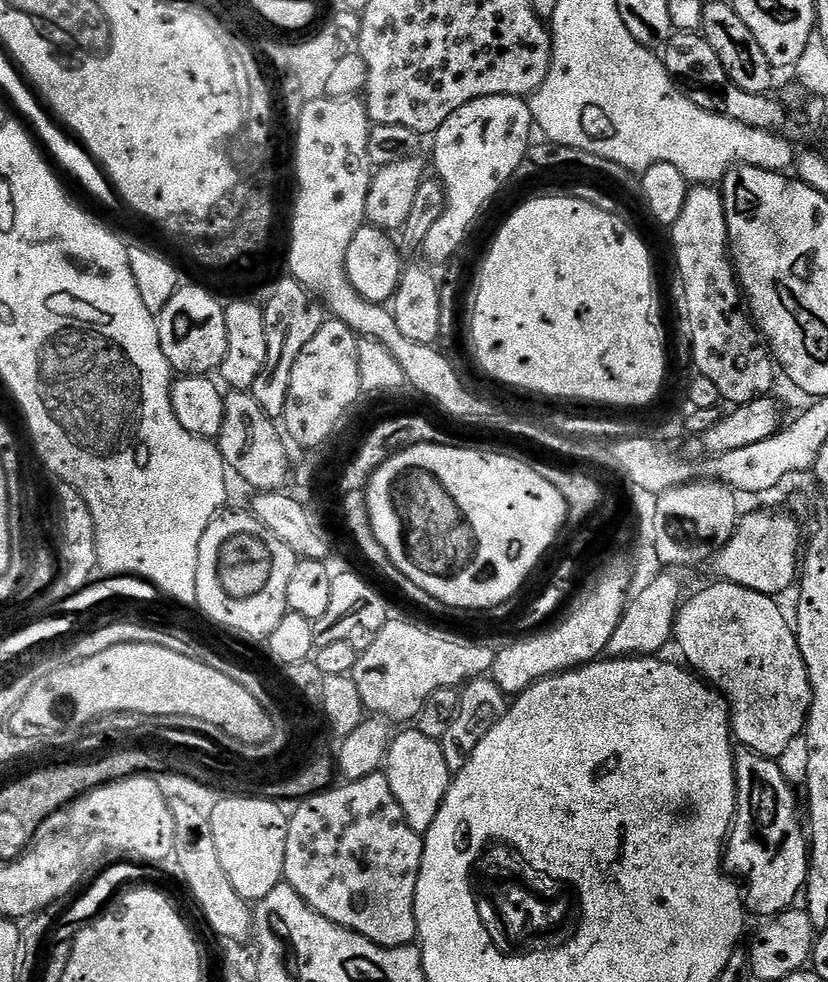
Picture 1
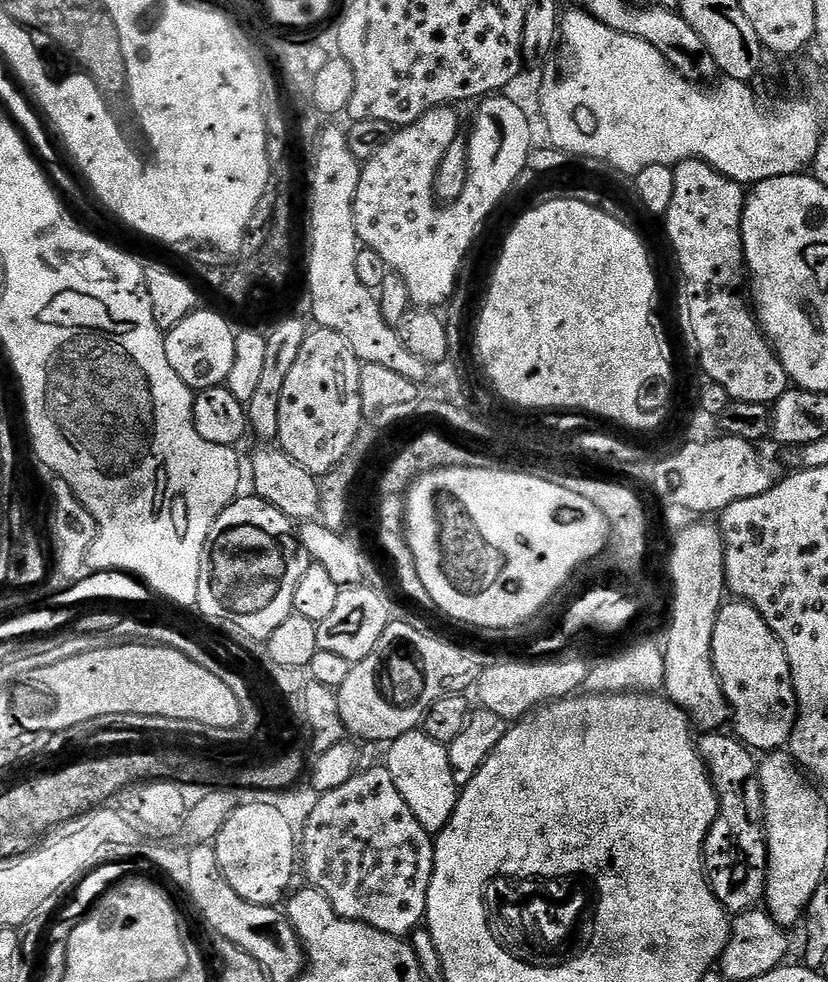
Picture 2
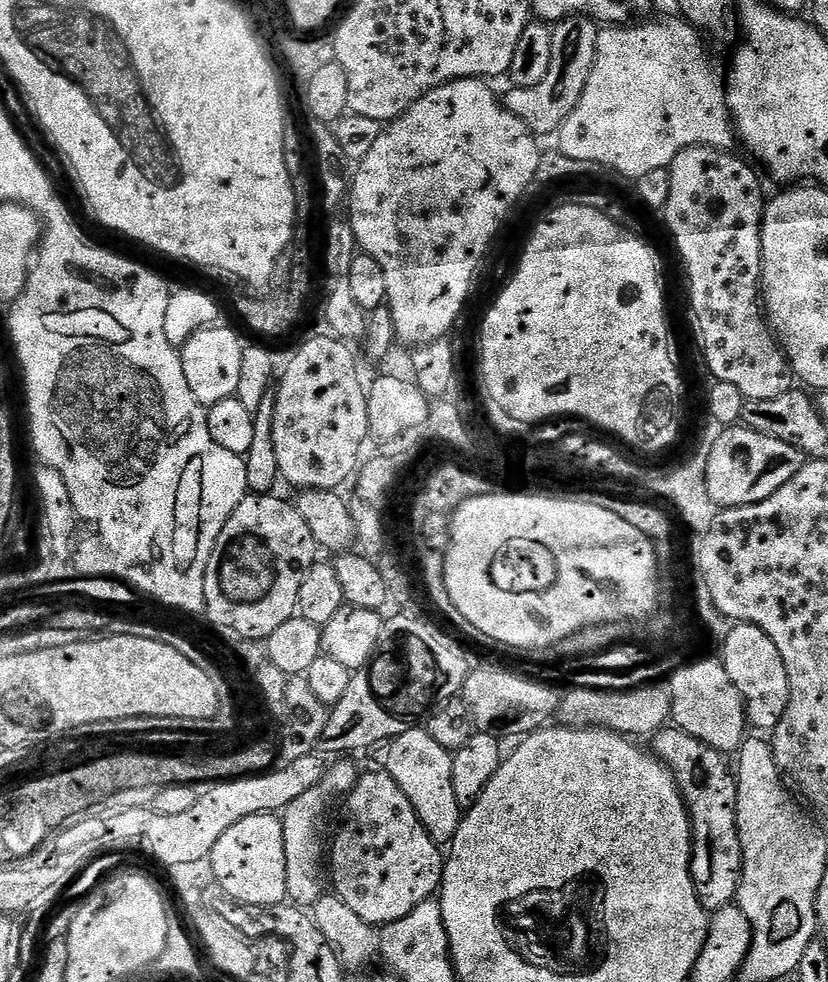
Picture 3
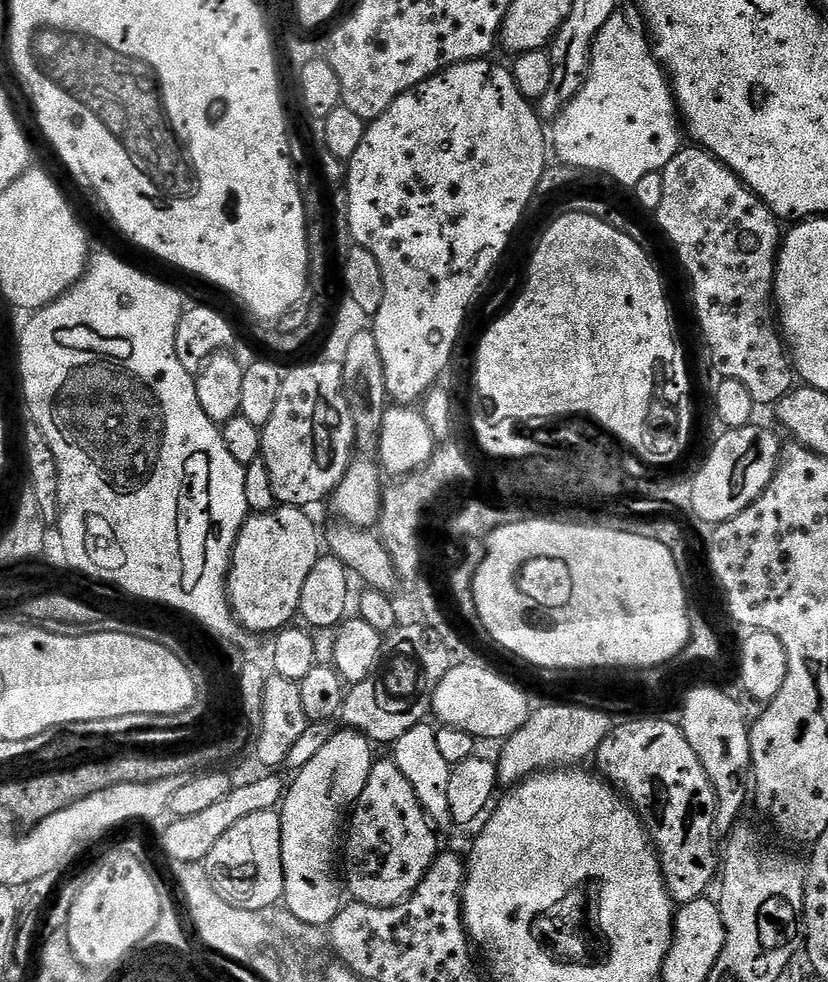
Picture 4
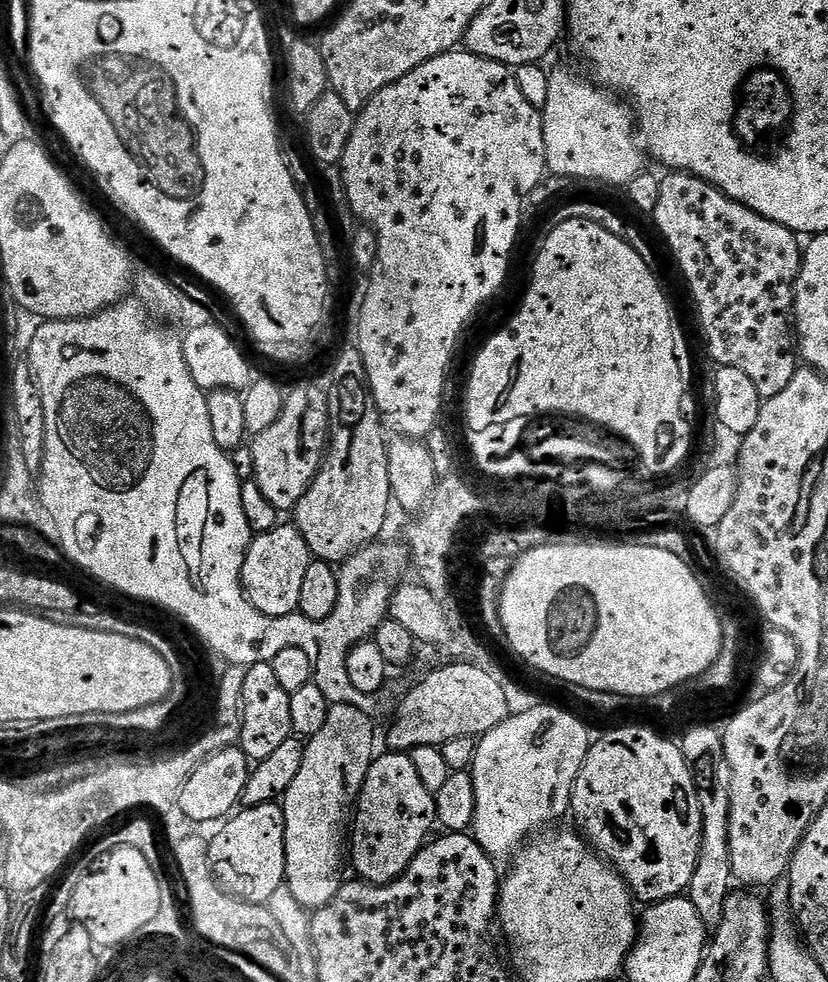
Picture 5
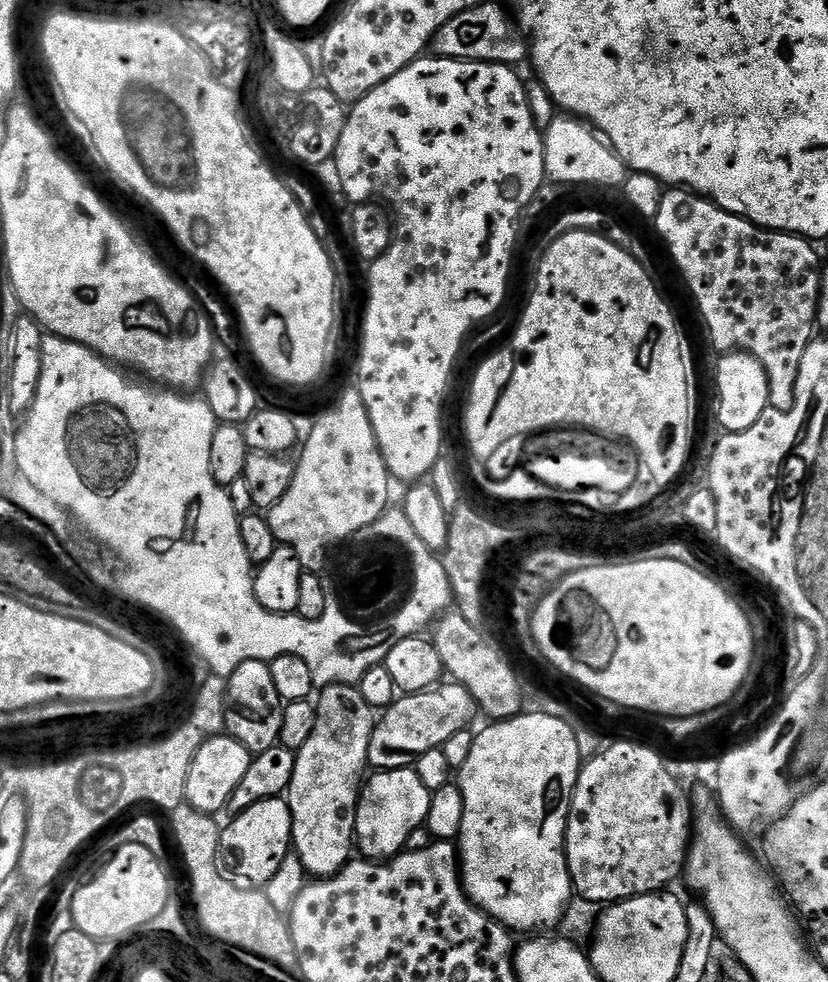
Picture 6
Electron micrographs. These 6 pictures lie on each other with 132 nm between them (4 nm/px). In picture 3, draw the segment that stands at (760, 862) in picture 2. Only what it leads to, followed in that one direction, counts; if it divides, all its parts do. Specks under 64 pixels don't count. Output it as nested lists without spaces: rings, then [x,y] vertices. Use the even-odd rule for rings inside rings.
[[[665,726],[654,737],[654,754],[672,771],[692,818],[692,877],[698,898],[708,913],[733,903],[742,874],[742,846],[738,842],[738,794],[729,757],[706,746],[675,726]]]

